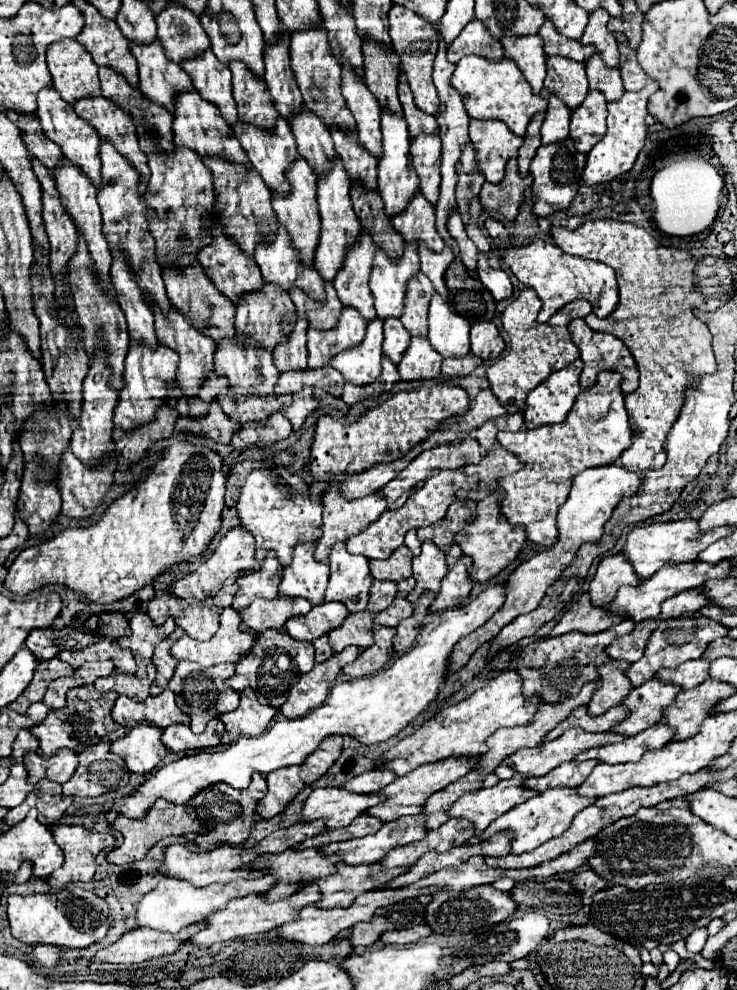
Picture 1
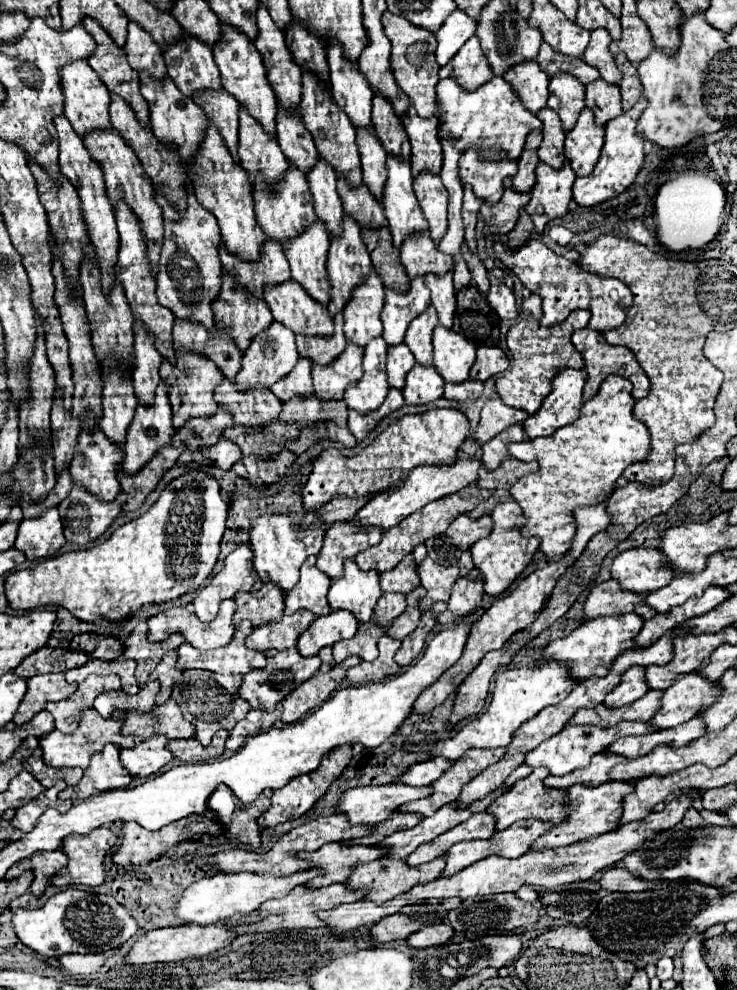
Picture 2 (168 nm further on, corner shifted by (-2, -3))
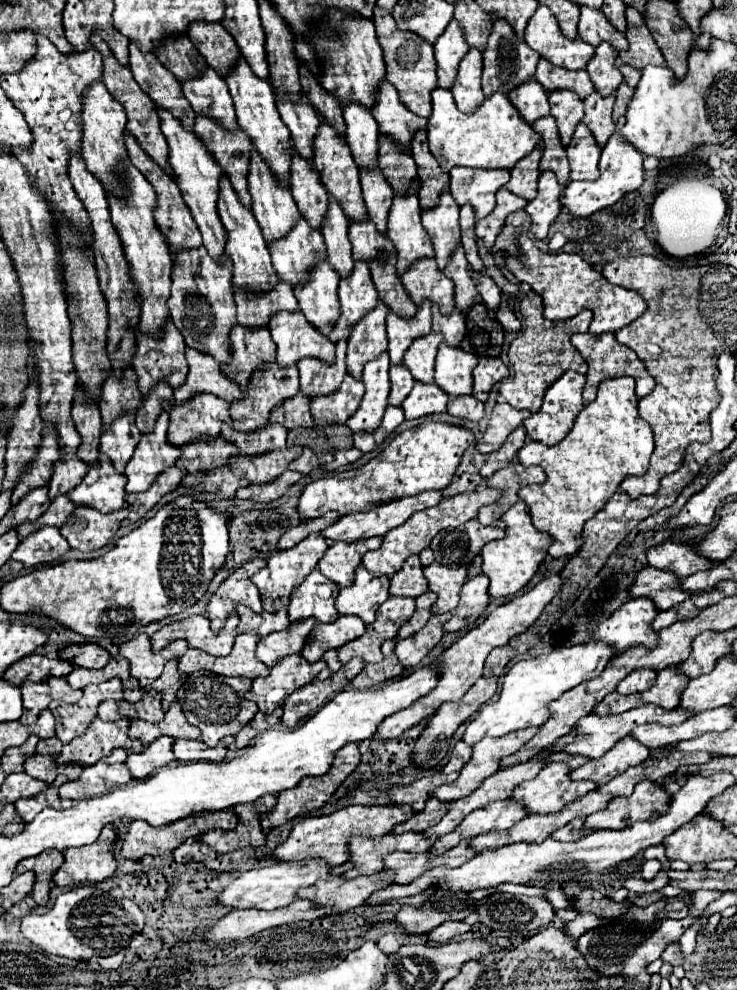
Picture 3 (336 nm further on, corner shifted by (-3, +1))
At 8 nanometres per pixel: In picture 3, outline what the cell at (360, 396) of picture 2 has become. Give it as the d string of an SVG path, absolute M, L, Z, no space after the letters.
M383 353L381 357L369 361L363 369L361 377L365 385L363 401L357 409L357 413L347 421L347 427L353 433L367 431L373 433L379 429L383 413L387 409L387 397L389 397L389 355Z

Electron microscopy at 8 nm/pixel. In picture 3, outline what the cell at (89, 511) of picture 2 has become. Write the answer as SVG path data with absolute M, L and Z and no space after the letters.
M75 507L73 515L61 527L61 535L73 549L95 551L111 541L125 517L127 509L103 515L91 507Z

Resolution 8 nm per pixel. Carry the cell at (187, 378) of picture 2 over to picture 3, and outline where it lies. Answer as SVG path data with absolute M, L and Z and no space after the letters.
M197 395L183 405L171 407L169 443L181 447L201 437L219 437L223 423L231 423L229 403L215 395Z

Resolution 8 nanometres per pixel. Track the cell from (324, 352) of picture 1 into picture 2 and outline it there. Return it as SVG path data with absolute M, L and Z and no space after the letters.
M348 341L342 355L332 363L312 363L314 391L320 399L342 399L344 389L362 377L362 353L364 349Z

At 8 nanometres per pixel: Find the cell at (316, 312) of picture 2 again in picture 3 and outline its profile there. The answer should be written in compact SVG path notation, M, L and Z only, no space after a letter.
M279 311L271 317L269 331L277 343L275 363L281 367L295 365L305 357L317 357L319 361L333 361L335 357L335 345L311 327L301 311Z

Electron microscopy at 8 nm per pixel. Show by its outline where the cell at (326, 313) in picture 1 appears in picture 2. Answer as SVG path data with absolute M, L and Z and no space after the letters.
M342 313L334 315L334 333L328 337L306 337L304 333L296 335L296 345L298 345L298 353L304 357L310 357L312 361L326 365L332 361L332 357L340 355L344 345L346 345L346 337L344 337L344 317Z

